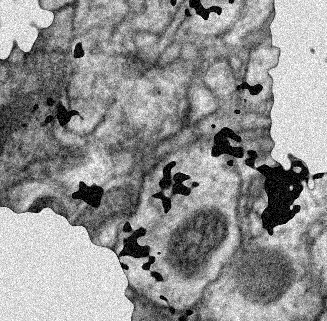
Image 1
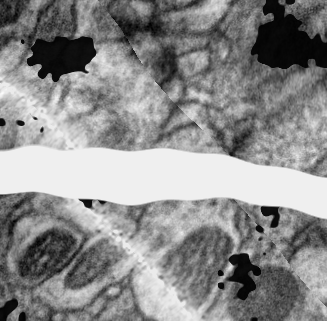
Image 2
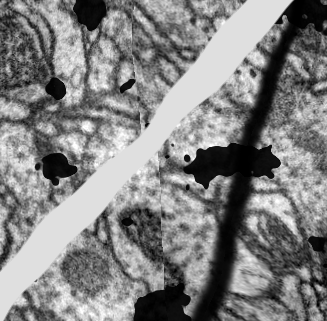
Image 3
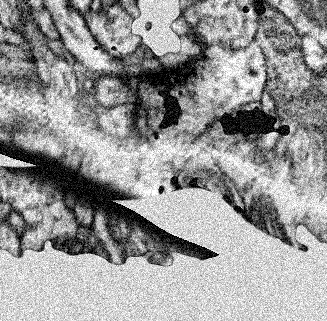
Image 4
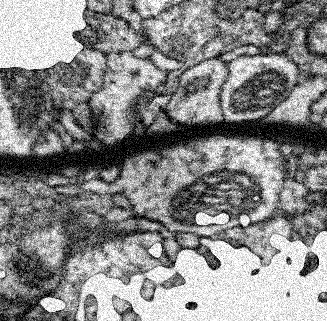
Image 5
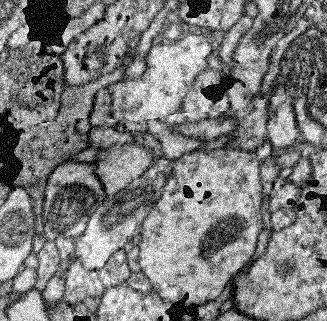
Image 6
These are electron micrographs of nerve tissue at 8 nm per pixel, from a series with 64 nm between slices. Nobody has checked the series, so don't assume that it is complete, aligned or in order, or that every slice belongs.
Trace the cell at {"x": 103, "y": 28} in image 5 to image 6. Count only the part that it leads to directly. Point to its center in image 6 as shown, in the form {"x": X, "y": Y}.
{"x": 31, "y": 131}

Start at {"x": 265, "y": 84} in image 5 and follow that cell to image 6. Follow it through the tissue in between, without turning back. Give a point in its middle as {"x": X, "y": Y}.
{"x": 74, "y": 190}

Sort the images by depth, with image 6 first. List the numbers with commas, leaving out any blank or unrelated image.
6, 3, 1, 4, 2, 5

